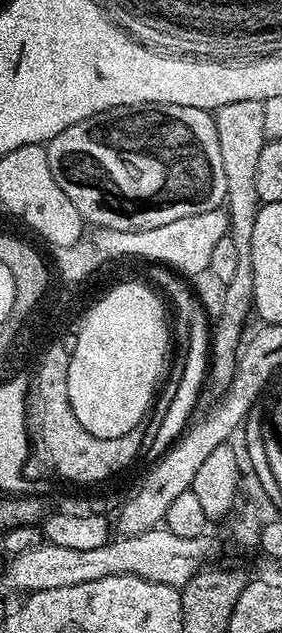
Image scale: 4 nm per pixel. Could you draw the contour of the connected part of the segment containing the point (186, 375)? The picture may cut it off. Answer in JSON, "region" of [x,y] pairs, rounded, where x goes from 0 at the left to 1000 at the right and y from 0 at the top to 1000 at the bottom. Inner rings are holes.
{"region":[[[550,415],[525,420],[521,425],[521,434],[528,438],[521,441],[560,458],[571,458],[585,469],[589,466],[599,469],[603,476],[613,479],[624,498],[649,501],[649,507],[663,517],[663,539],[670,542],[670,561],[663,569],[649,573],[642,596],[631,599],[613,615],[606,630],[543,684],[543,692],[532,689],[521,701],[511,705],[511,724],[521,722],[528,728],[553,728],[564,727],[567,722],[624,700],[635,690],[645,689],[649,679],[663,676],[688,657],[681,652],[699,640],[720,605],[730,607],[741,589],[741,547],[748,542],[748,529],[741,524],[741,504],[734,510],[727,491],[702,472],[670,457],[663,450],[670,447],[649,442],[596,420]]]}

